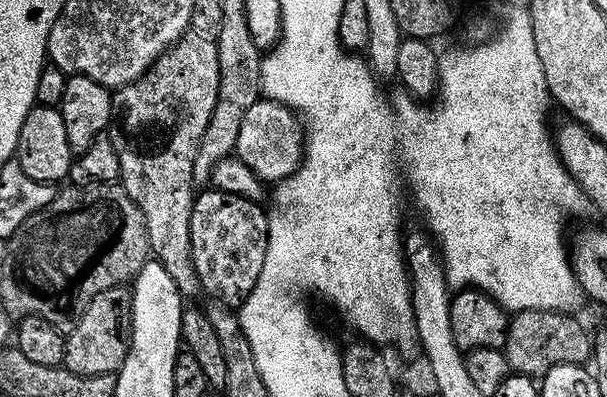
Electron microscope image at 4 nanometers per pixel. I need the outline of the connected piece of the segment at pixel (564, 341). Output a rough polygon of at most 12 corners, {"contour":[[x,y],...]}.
{"contour":[[560,310],[516,311],[503,347],[514,375],[584,363],[591,338]]}

